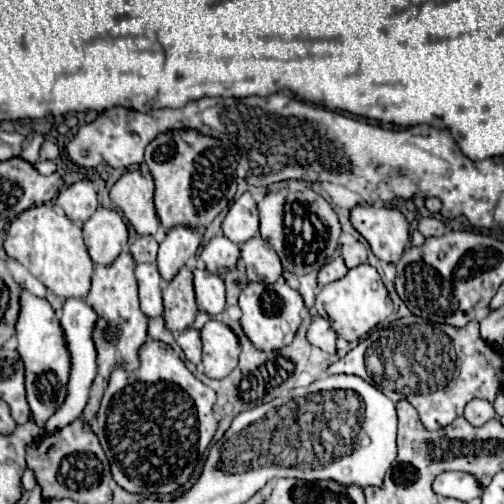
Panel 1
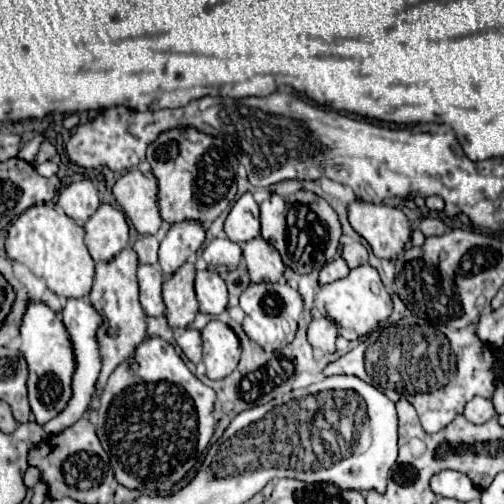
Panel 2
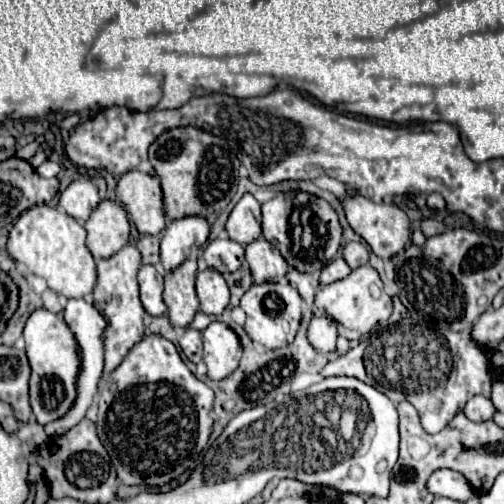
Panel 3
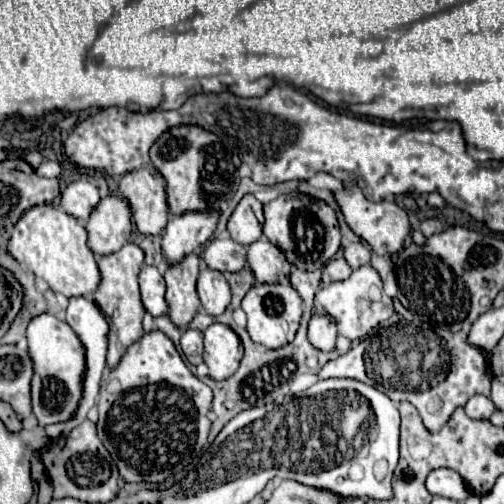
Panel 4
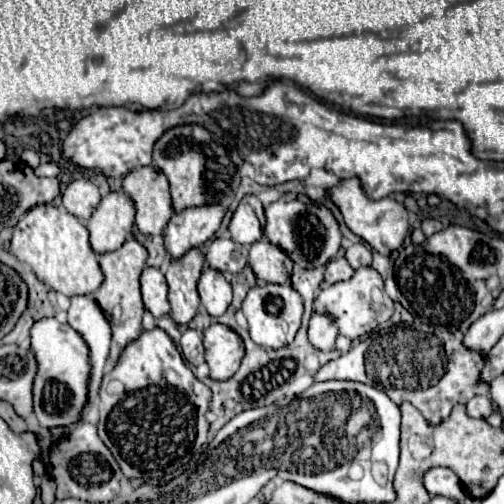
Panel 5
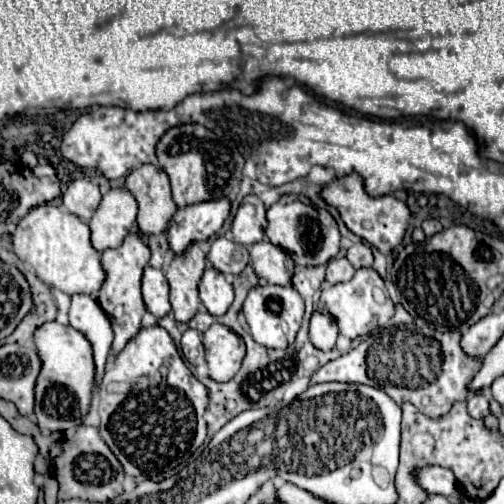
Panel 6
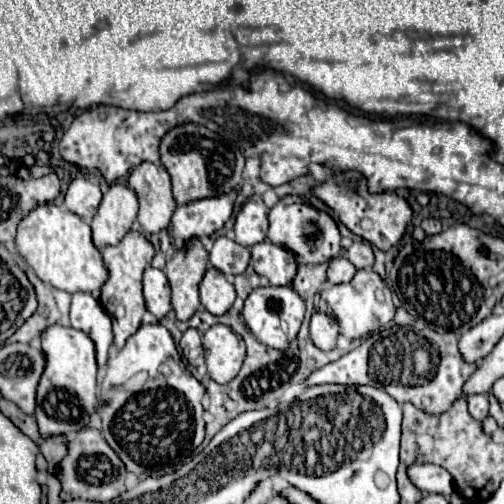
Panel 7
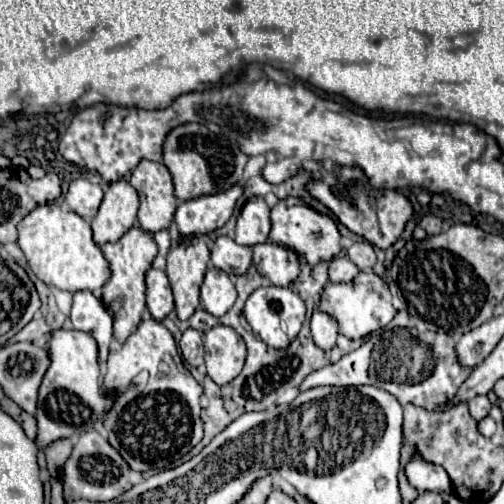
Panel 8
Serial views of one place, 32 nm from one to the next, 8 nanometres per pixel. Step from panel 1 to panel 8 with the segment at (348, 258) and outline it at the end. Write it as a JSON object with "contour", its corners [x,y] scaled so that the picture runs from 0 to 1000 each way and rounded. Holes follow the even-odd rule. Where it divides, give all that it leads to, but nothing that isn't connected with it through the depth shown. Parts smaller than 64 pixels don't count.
{"contour":[[[718,476],[718,480],[702,480],[694,492],[690,492],[690,512],[714,532],[714,536],[726,536],[726,532],[738,532],[746,524],[746,504],[738,496],[738,484]]]}

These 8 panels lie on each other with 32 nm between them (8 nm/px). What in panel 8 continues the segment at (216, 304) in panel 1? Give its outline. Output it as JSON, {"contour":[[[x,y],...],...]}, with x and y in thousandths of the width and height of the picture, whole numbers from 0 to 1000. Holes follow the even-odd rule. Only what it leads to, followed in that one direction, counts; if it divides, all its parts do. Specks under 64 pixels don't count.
{"contour":[[[413,528],[405,560],[397,567],[397,599],[409,619],[425,627],[444,627],[468,595],[468,571],[448,540]]]}

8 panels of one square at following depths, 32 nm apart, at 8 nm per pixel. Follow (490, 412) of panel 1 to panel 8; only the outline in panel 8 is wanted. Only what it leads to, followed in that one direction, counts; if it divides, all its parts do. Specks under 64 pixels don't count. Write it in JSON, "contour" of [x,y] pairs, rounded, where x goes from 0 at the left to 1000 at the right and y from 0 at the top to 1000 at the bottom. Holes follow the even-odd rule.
{"contour":[[[944,786],[944,790],[929,794],[929,810],[933,810],[933,821],[937,821],[940,833],[964,829],[968,817],[972,817],[972,806],[976,806],[976,802],[972,802],[968,786]]]}

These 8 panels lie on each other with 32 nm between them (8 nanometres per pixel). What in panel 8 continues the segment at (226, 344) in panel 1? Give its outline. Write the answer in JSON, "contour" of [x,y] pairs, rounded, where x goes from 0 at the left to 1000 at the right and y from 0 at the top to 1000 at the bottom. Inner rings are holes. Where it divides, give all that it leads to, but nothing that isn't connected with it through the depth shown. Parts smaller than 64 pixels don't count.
{"contour":[[[440,643],[417,651],[405,659],[405,694],[413,746],[429,762],[452,762],[476,742],[488,714],[488,687],[468,655]]]}

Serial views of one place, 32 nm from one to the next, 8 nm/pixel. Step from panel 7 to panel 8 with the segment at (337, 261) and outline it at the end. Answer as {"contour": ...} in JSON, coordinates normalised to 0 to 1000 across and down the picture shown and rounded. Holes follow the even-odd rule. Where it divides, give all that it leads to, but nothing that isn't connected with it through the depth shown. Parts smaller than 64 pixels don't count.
{"contour":[[[671,508],[655,520],[655,560],[694,560],[714,536],[706,532],[706,524],[698,524],[687,508]]]}

